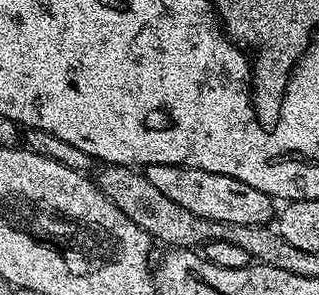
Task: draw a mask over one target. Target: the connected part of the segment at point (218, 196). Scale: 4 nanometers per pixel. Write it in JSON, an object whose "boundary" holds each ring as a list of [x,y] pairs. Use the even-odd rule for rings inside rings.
{"boundary":[[[155,163],[143,169],[147,183],[151,183],[167,199],[179,203],[187,211],[203,219],[215,219],[219,223],[247,223],[248,225],[269,225],[275,217],[275,201],[259,187],[231,179],[231,175],[219,175],[215,171],[192,169],[186,165]]]}

